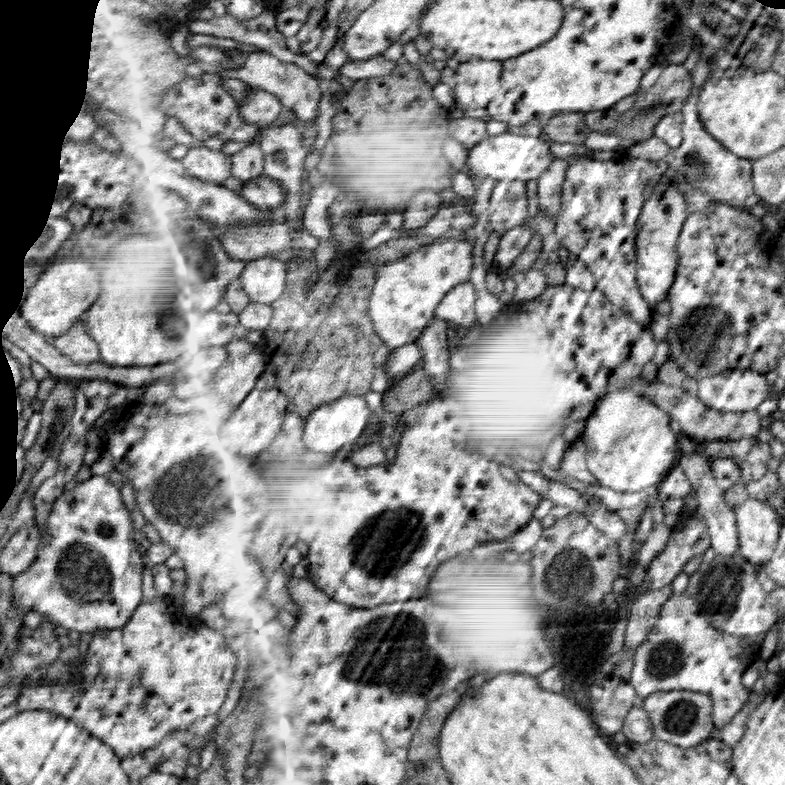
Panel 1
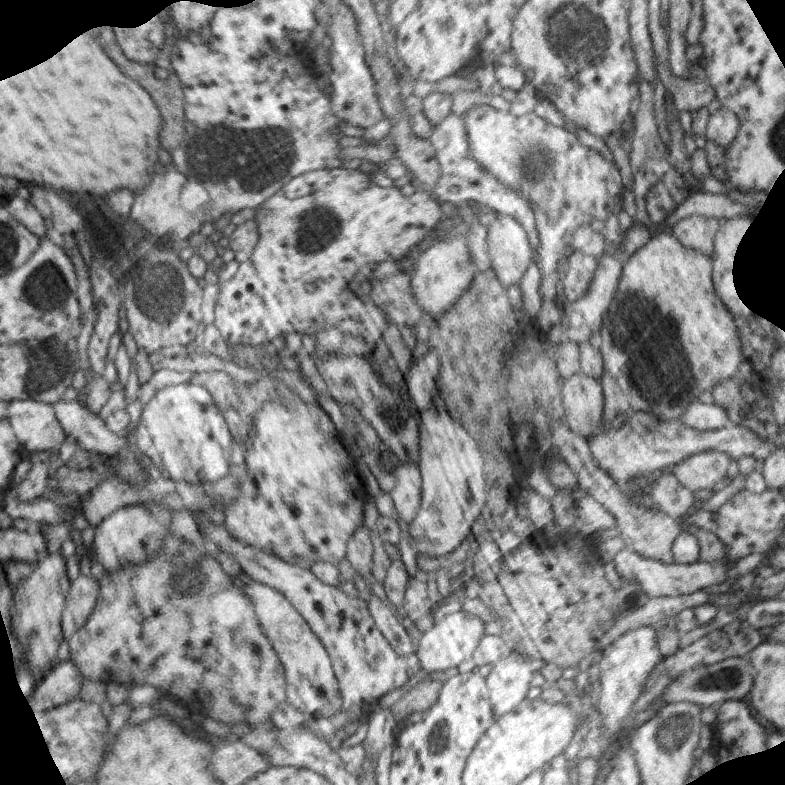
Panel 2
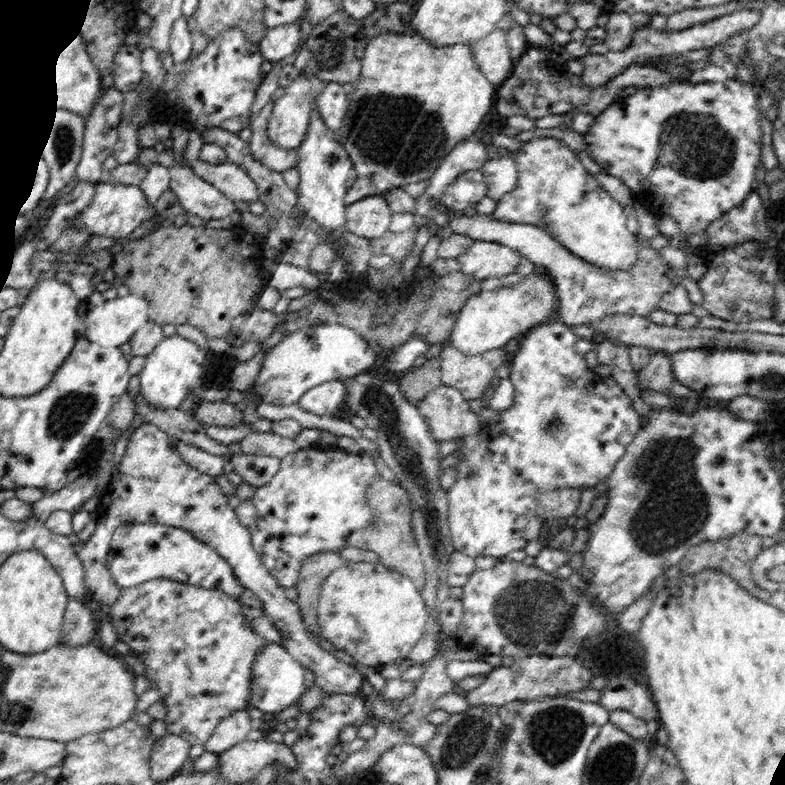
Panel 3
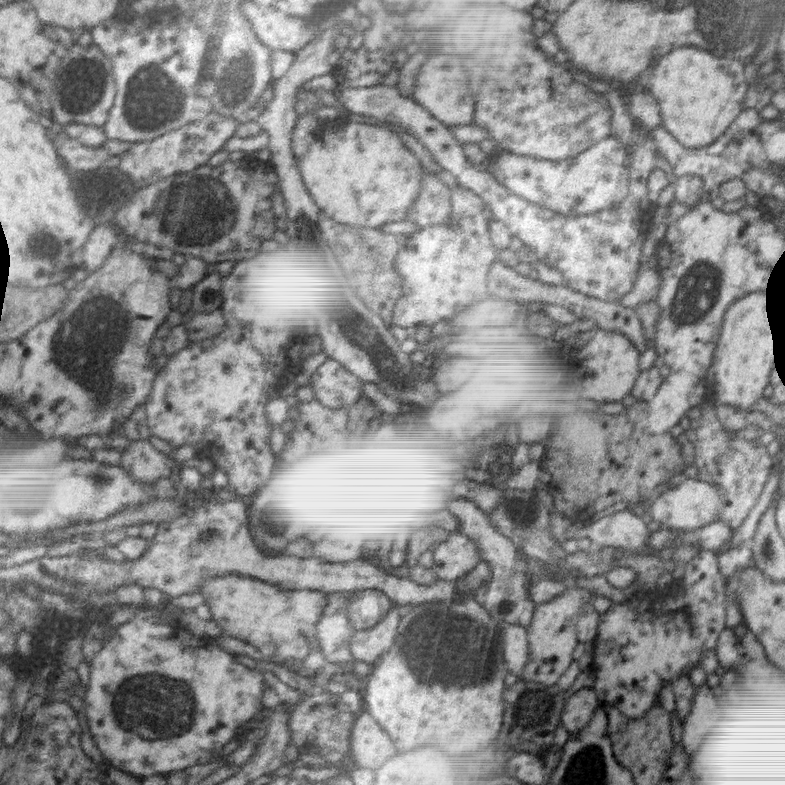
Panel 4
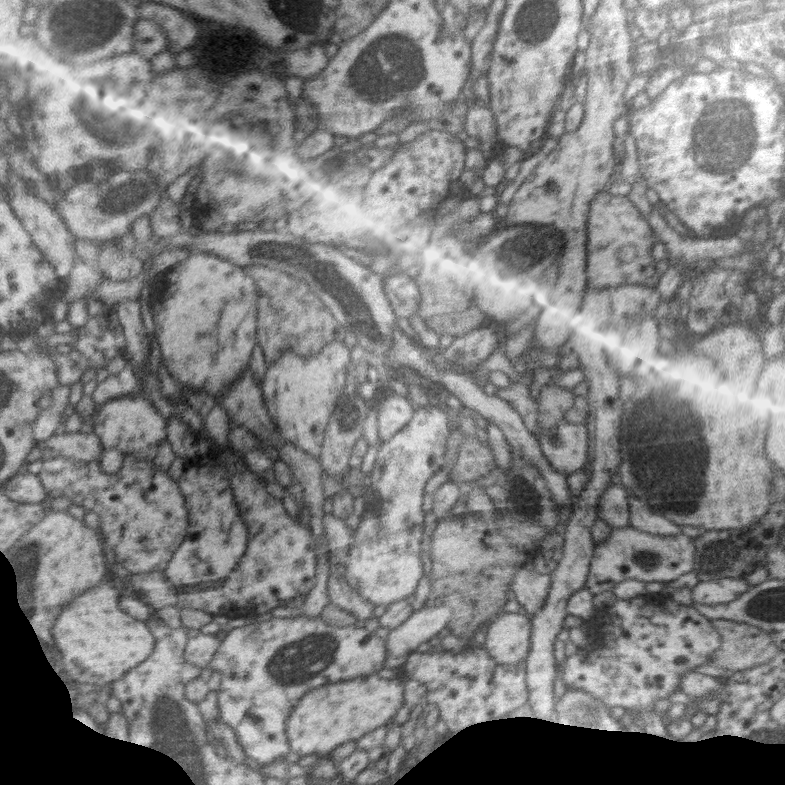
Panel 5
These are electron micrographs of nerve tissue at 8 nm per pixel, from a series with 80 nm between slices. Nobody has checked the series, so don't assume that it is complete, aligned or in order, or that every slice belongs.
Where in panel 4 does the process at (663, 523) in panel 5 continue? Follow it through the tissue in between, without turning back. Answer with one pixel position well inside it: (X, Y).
(515, 646)

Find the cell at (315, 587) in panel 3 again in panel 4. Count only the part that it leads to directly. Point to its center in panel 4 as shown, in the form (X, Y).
(432, 205)

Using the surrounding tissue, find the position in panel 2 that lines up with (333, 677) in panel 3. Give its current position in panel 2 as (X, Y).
(128, 478)

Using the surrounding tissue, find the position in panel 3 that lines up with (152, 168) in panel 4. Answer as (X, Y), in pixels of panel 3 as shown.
(571, 667)

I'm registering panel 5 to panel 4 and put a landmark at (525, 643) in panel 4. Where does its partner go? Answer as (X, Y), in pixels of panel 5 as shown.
(653, 536)

